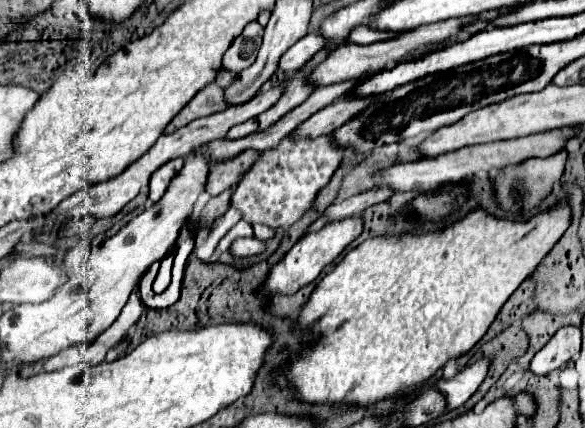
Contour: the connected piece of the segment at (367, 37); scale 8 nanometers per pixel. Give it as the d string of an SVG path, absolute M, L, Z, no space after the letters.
M361 24L355 30L351 30L351 38L347 38L347 42L351 40L355 44L373 44L373 42L379 42L379 40L387 40L391 36L397 36L397 34L375 34L375 30L367 30Z

